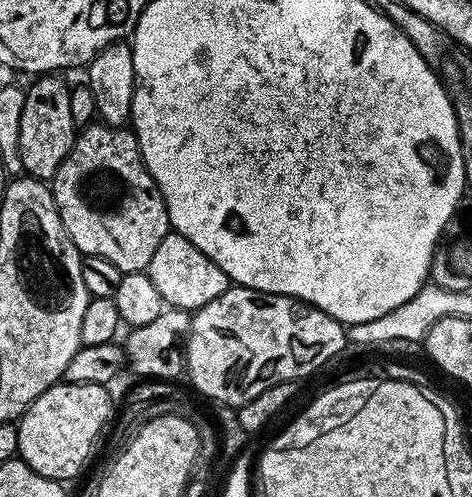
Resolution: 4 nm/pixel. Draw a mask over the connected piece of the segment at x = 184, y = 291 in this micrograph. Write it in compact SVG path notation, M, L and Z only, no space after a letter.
M170 232L161 239L157 251L153 251L153 259L149 259L145 270L149 279L153 279L153 287L161 294L164 306L172 309L186 309L194 311L205 307L205 303L213 303L229 288L225 271L205 255L198 247L193 247L189 239L185 239L177 232Z

